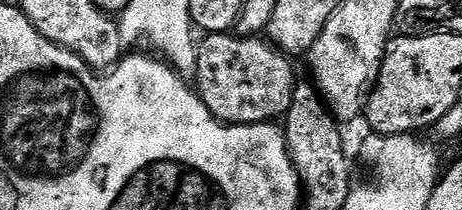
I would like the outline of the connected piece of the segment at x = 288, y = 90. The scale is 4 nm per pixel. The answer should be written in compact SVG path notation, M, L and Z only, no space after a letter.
M208 33L202 38L193 61L193 85L205 107L209 107L218 121L224 121L226 125L266 125L282 118L291 106L297 84L291 61L288 54L276 49L262 36Z

